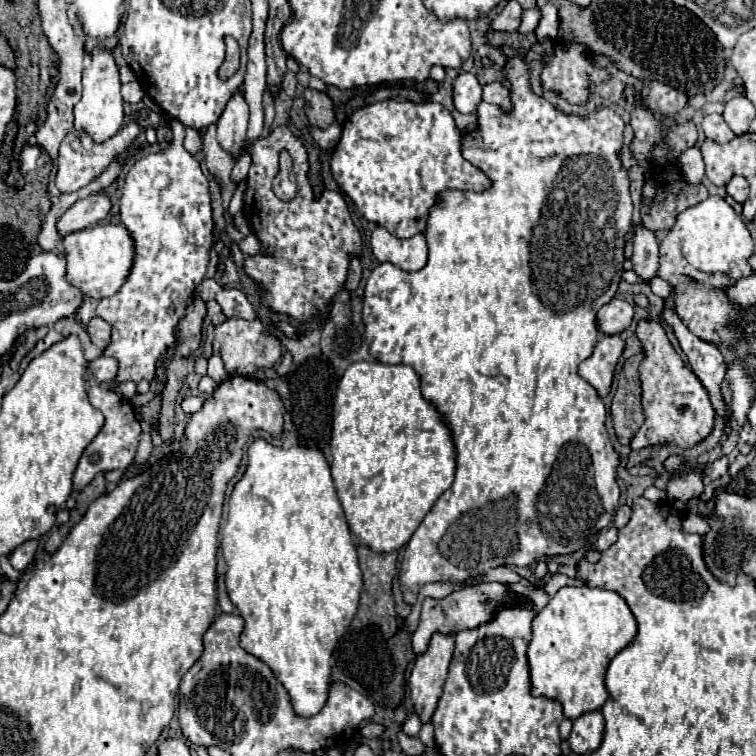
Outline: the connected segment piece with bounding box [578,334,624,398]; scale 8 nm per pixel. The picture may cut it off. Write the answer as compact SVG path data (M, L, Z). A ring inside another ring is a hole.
M618 334L602 336L594 346L592 356L580 364L578 374L596 388L600 398L604 398L610 392L614 368L618 364L618 358L622 356L622 350L624 340Z

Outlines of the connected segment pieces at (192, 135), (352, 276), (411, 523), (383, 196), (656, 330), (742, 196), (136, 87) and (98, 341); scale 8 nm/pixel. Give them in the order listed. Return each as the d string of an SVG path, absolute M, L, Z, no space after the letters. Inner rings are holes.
M186 126L186 138L184 138L184 148L188 152L192 152L192 154L196 154L196 152L200 152L202 147L202 138L197 130L192 130L192 128L188 128Z
M354 258L352 264L350 264L350 272L348 272L346 288L348 288L348 290L356 290L358 284L360 284L360 280L362 280L362 264L360 264L360 260Z
M354 362L348 366L348 370L344 372L342 380L338 382L338 390L336 390L336 398L334 398L334 420L332 420L332 478L334 478L334 486L338 490L338 498L342 502L350 532L354 536L358 536L362 540L362 544L366 544L368 548L372 548L374 552L392 552L402 548L410 536L416 532L416 528L420 526L422 518L426 516L426 512L432 508L432 504L438 500L438 496L442 492L446 492L452 482L454 482L454 474L456 474L456 444L454 444L454 436L450 426L444 422L444 416L438 412L438 408L426 400L422 396L420 390L420 378L414 372L412 366L408 364L382 364L382 362Z
M382 100L372 106L356 110L344 124L342 136L336 144L336 150L330 158L332 178L338 188L352 198L356 208L364 214L366 220L376 222L398 238L410 238L418 232L424 232L428 210L436 202L438 192L446 188L456 190L474 190L482 192L490 186L490 180L466 162L460 154L460 130L454 124L452 114L436 102L396 102Z
M642 320L636 330L642 346L644 346L644 360L640 364L640 382L642 382L642 406L646 414L646 422L632 438L630 448L642 450L646 446L672 442L682 448L688 448L700 440L704 440L714 422L714 408L710 404L708 392L704 390L702 382L688 370L682 358L674 352L672 344L666 338L664 328L658 322Z
M734 176L732 180L730 180L730 184L726 186L726 190L728 190L728 194L736 200L736 202L746 202L746 198L748 198L748 184L746 184L746 180L744 178L740 178L740 176Z
M134 80L134 82L128 82L128 84L122 84L122 96L128 104L136 104L142 100L142 88L140 84Z
M92 318L90 324L86 326L88 328L88 334L90 334L90 340L94 346L98 346L100 350L104 350L108 344L110 344L110 334L112 334L112 326L102 320L102 318Z

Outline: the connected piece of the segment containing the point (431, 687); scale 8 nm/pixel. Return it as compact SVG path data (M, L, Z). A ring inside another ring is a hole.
M432 634L430 646L424 654L420 654L410 672L410 698L414 704L414 712L428 722L434 714L438 696L442 694L442 686L448 674L448 664L454 652L454 634Z

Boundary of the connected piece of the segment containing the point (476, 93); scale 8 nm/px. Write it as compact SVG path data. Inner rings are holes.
M460 72L452 84L454 106L462 114L474 112L476 104L482 100L482 86L478 84L476 76L470 72Z

